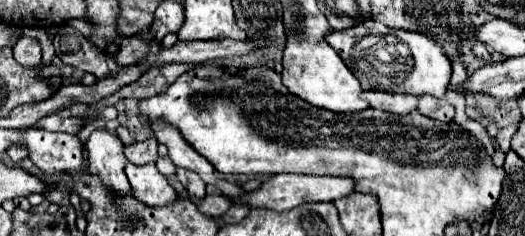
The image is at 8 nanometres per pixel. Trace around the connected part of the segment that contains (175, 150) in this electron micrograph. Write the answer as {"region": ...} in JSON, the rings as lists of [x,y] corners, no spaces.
{"region":[[[155,122],[155,124],[151,124],[151,128],[155,132],[155,138],[167,146],[169,158],[175,166],[197,172],[205,184],[215,184],[215,176],[213,176],[215,168],[201,154],[197,154],[175,128],[171,128],[165,122]]]}

